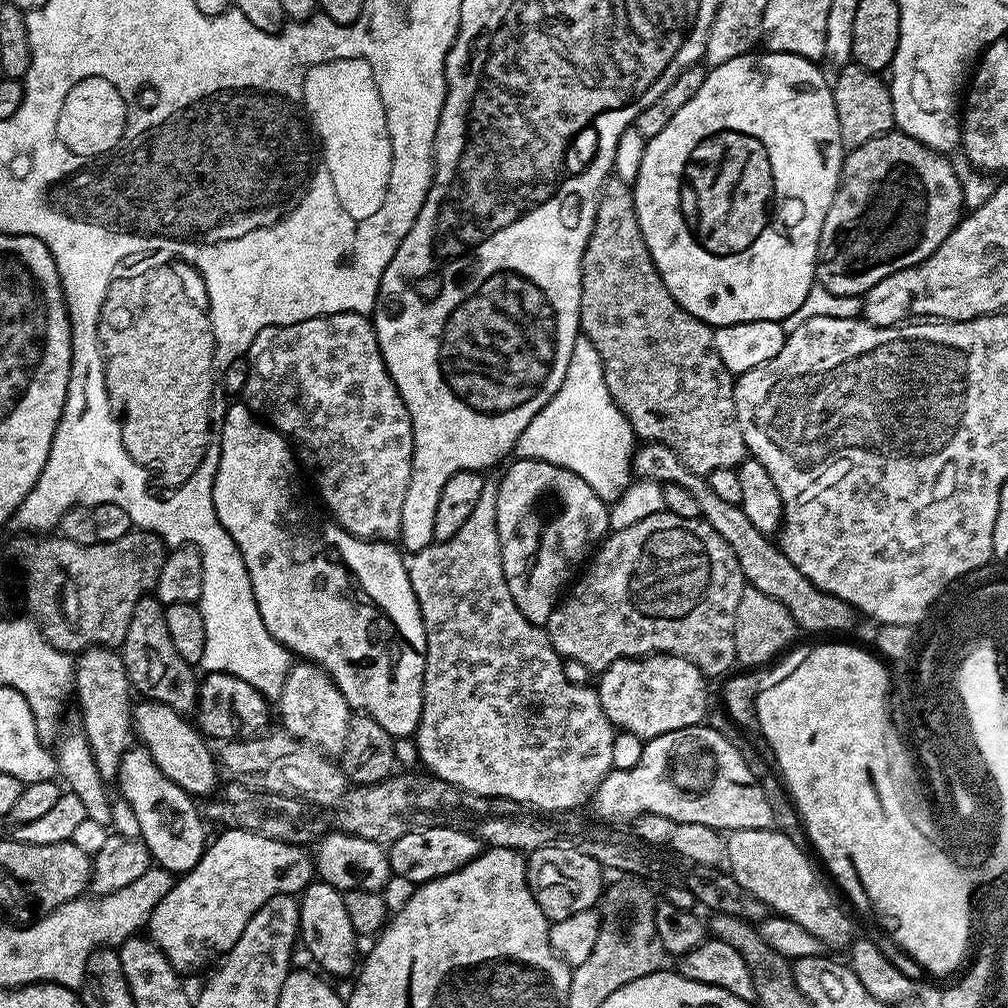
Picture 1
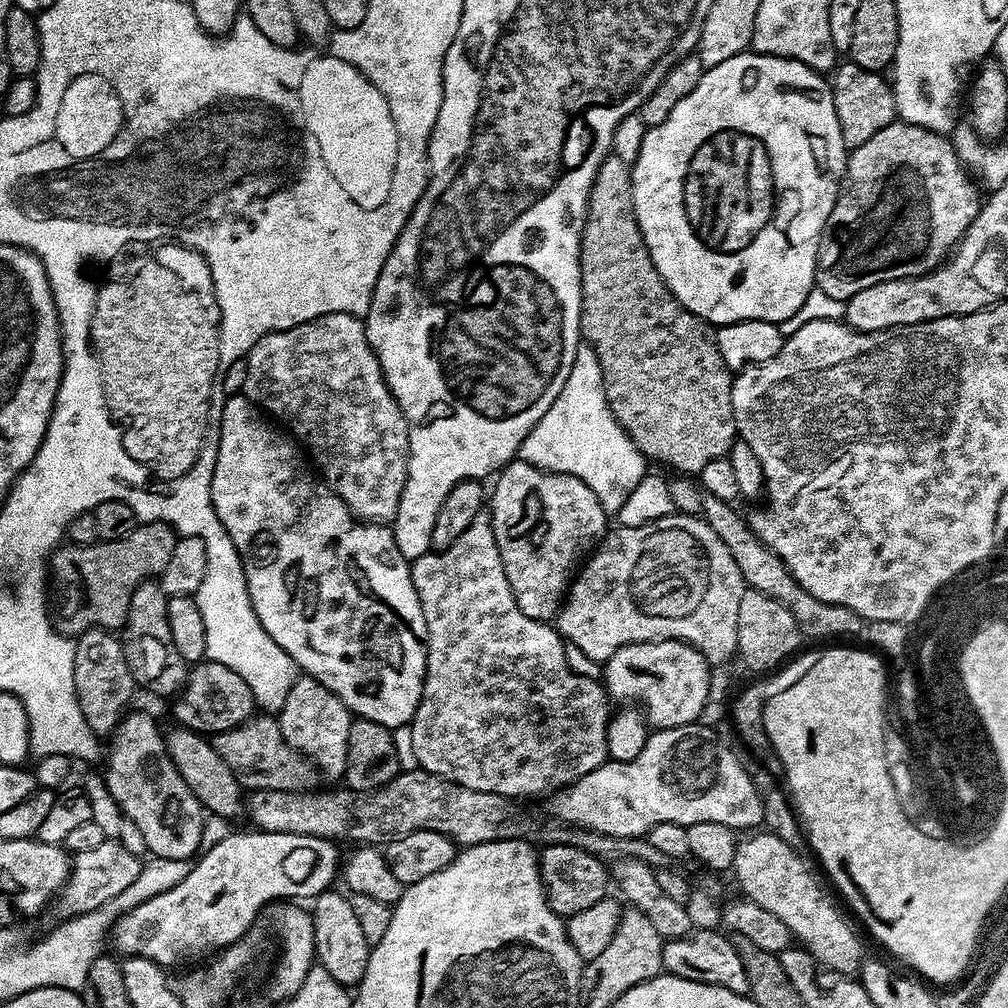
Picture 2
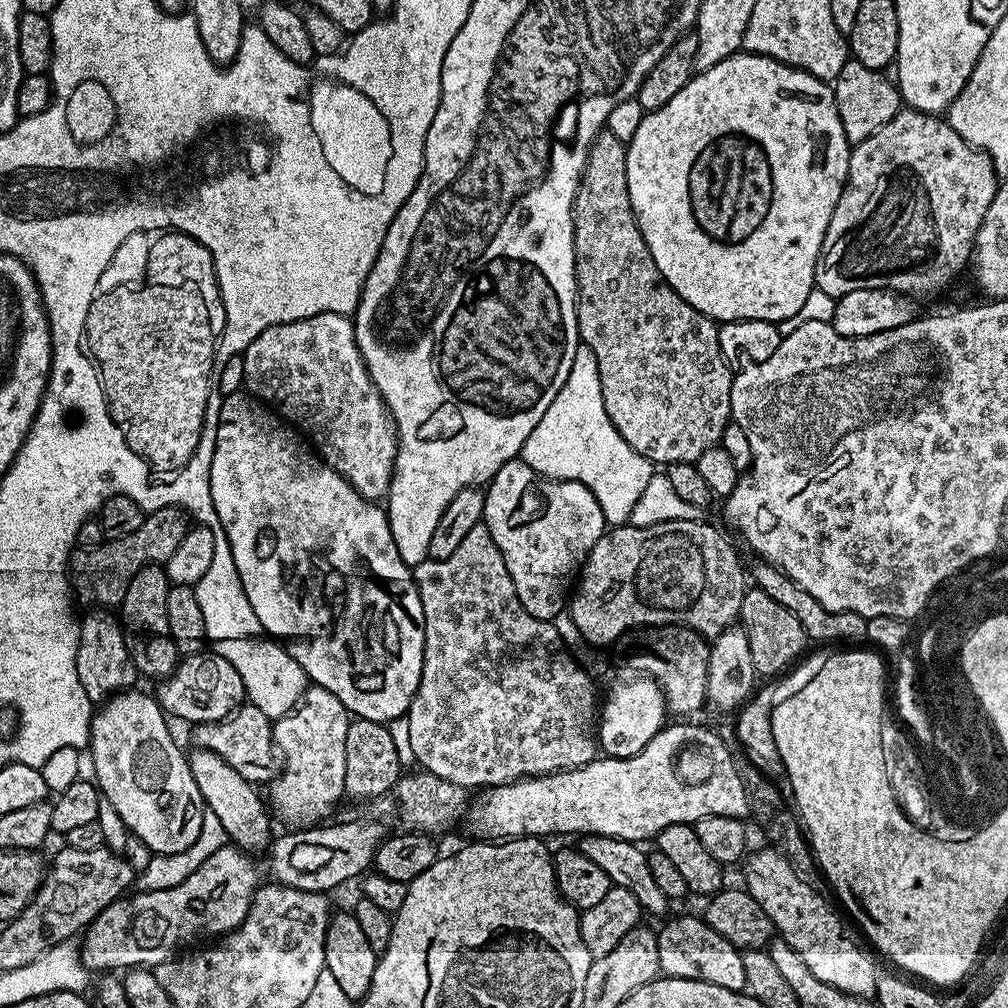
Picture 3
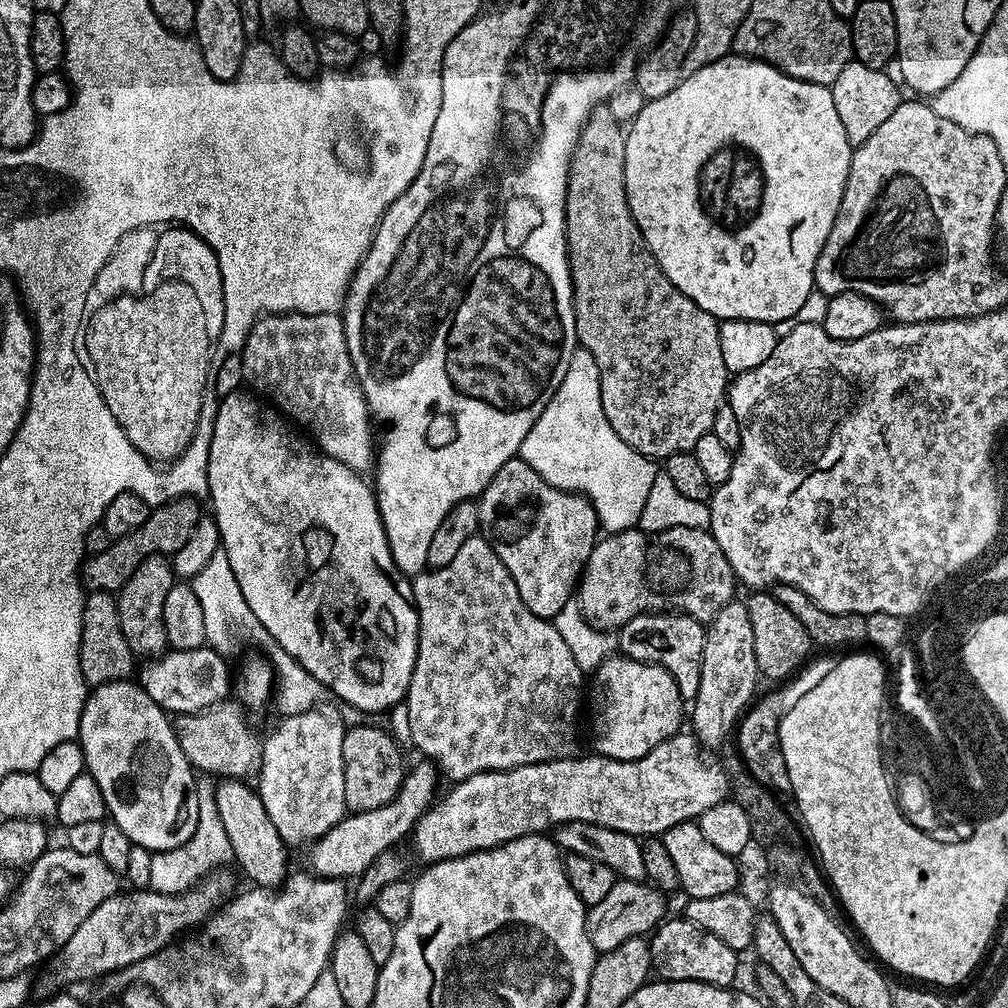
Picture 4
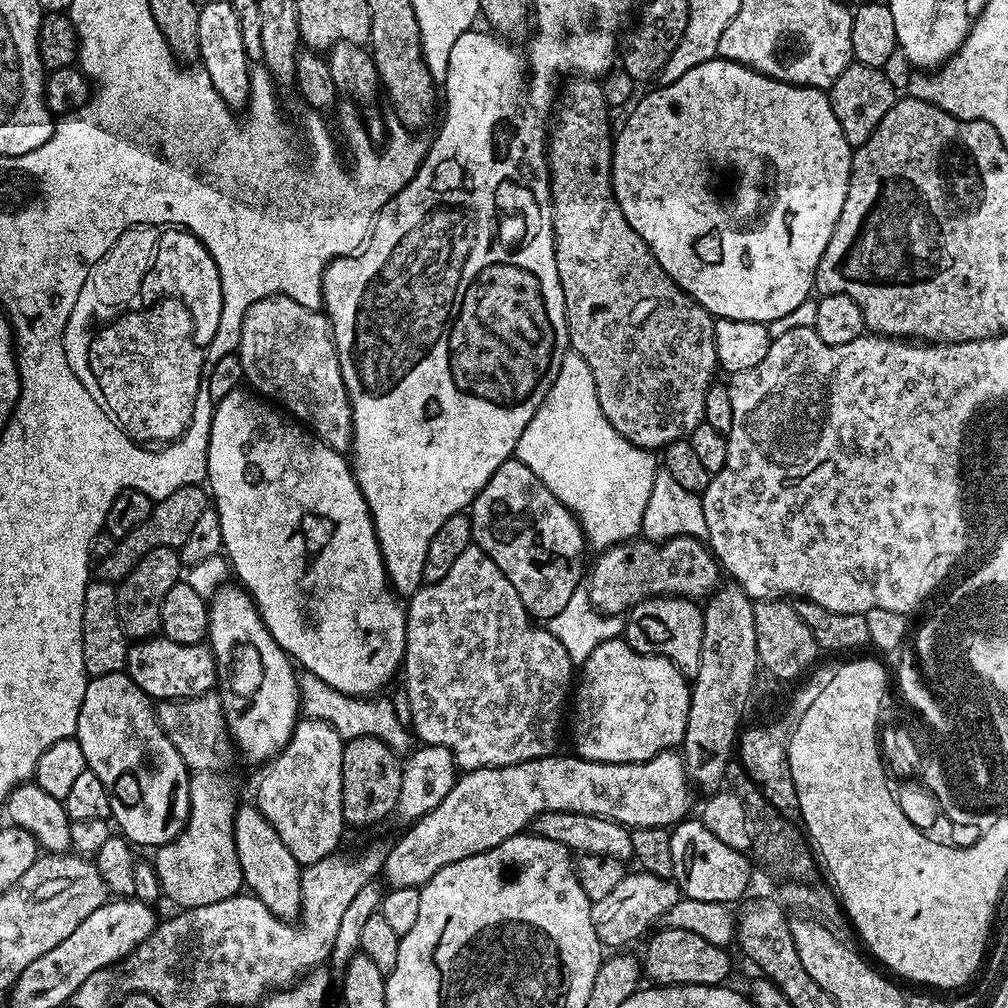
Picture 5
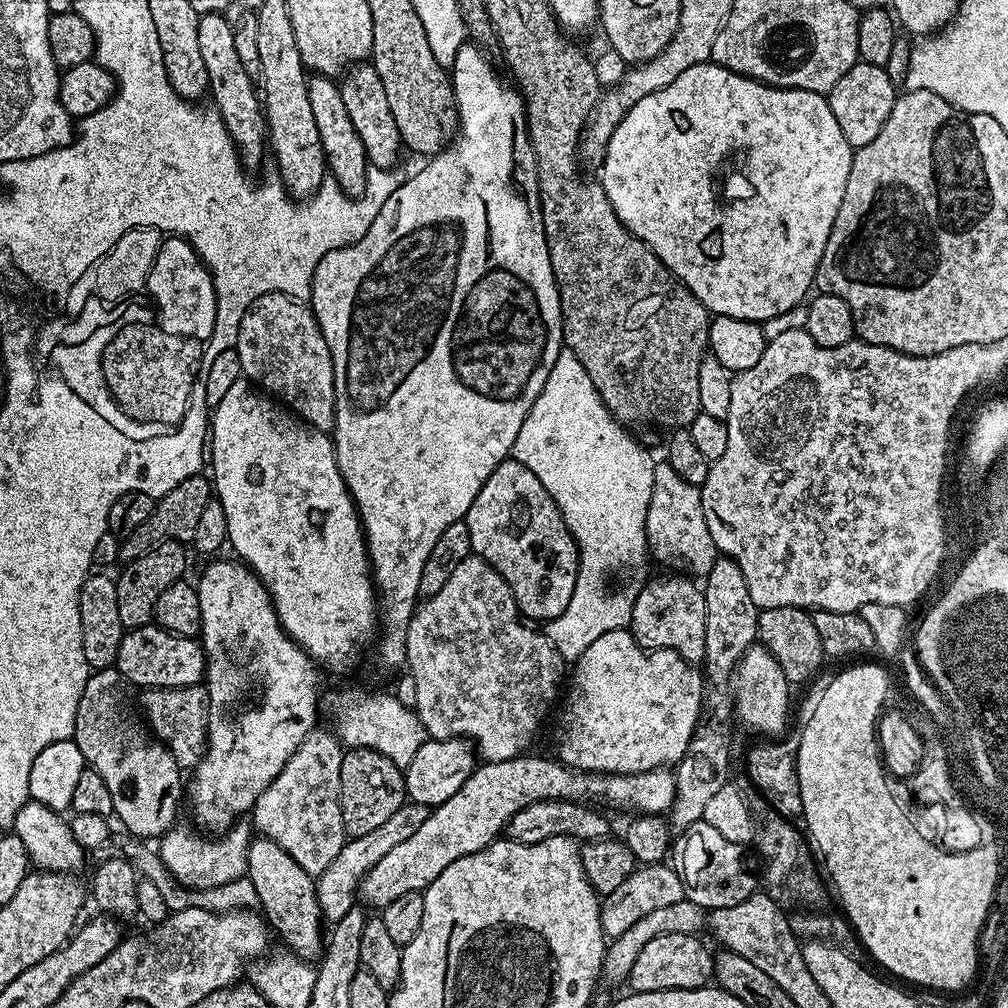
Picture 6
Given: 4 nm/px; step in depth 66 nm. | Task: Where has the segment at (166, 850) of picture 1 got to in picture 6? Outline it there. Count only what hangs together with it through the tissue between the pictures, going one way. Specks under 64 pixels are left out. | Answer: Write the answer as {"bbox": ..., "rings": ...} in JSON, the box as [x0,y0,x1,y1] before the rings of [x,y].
{"bbox":[74,666,182,838],"rings":[[[115,666],[95,669],[86,682],[86,690],[78,702],[74,739],[78,750],[82,750],[87,767],[98,770],[102,780],[110,789],[112,811],[115,819],[120,819],[125,829],[141,838],[159,838],[177,823],[176,811],[182,804],[182,769],[172,757],[172,751],[155,739],[134,709],[128,705],[129,685]]]}

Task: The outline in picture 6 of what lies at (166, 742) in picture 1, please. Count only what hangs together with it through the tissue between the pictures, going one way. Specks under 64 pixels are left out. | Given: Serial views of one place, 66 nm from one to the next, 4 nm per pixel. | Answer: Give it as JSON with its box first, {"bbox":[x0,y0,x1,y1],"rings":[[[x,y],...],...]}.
{"bbox":[246,838,326,961],"rings":[[[256,838],[249,846],[246,879],[254,882],[254,890],[260,899],[259,911],[267,927],[284,939],[283,947],[302,960],[315,961],[324,951],[326,936],[323,931],[320,933],[322,915],[312,873],[302,870],[278,842]]]}

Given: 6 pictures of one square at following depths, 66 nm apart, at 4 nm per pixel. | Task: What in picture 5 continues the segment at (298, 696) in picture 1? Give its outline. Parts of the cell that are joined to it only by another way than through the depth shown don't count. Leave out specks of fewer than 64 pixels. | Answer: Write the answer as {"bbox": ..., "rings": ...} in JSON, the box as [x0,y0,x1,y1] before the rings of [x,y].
{"bbox":[254,719,346,866],"rings":[[[301,719],[292,731],[290,742],[277,756],[267,761],[264,773],[260,776],[260,785],[256,788],[254,803],[260,813],[268,819],[270,826],[286,842],[286,850],[294,854],[301,866],[314,864],[320,859],[335,853],[340,848],[340,839],[344,836],[346,825],[342,814],[342,754],[345,741],[340,735],[321,720]]]}

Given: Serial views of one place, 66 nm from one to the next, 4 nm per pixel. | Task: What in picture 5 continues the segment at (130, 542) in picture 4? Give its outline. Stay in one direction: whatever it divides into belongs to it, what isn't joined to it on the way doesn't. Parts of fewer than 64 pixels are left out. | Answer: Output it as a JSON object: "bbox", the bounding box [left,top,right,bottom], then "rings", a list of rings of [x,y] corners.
{"bbox":[99,484,209,582],"rings":[[[199,484],[182,486],[178,490],[174,490],[174,494],[155,501],[152,506],[152,516],[146,518],[146,522],[142,522],[134,530],[130,530],[130,534],[126,534],[121,540],[118,540],[114,550],[110,550],[110,554],[106,554],[106,558],[99,561],[99,579],[109,582],[124,580],[126,574],[130,570],[134,570],[134,566],[138,566],[138,562],[142,558],[146,558],[146,554],[150,554],[150,550],[155,548],[179,550],[182,542],[186,542],[186,537],[191,533],[192,527],[198,523],[202,510],[206,510],[209,506],[209,493]]]}

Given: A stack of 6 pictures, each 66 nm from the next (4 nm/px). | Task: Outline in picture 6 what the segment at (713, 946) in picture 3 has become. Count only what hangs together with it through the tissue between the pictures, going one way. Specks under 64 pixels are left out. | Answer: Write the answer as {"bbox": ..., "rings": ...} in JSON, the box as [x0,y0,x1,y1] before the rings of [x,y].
{"bbox":[626,934,714,992],"rings":[[[658,934],[638,953],[626,981],[632,992],[665,992],[707,988],[714,980],[714,952],[700,941],[699,935]]]}

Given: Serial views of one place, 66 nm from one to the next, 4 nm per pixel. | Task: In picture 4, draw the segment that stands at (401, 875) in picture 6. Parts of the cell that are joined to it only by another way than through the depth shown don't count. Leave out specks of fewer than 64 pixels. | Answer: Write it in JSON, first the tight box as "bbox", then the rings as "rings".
{"bbox":[410,730,730,865],"rings":[[[681,730],[676,735],[666,738],[666,742],[654,746],[654,750],[650,750],[650,754],[646,754],[637,760],[611,760],[609,756],[592,755],[583,756],[583,754],[577,754],[567,760],[547,760],[546,762],[527,764],[526,766],[518,766],[517,768],[502,770],[501,772],[479,772],[470,778],[453,783],[451,785],[452,789],[448,792],[448,797],[444,801],[441,799],[439,802],[433,803],[432,807],[425,812],[423,818],[416,823],[416,827],[410,833],[410,841],[412,840],[412,848],[416,851],[417,858],[424,860],[423,863],[425,865],[436,864],[439,860],[449,860],[450,858],[465,856],[471,852],[481,852],[487,848],[496,848],[500,844],[517,840],[520,836],[544,834],[549,830],[555,829],[556,825],[565,824],[566,822],[594,822],[598,826],[606,826],[610,830],[625,832],[637,838],[656,838],[674,826],[695,821],[703,812],[710,810],[710,806],[718,806],[718,802],[727,800],[730,796],[728,776],[720,765],[719,759],[713,758],[711,760],[708,757],[711,755],[706,754],[705,749],[701,747],[693,733],[688,730]]]}

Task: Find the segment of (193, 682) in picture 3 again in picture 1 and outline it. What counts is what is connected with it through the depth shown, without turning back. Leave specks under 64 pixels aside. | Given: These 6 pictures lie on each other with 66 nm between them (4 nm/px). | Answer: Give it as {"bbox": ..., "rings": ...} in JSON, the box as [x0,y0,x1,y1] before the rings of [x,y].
{"bbox":[194,672,270,742],"rings":[[[210,672],[199,681],[194,720],[197,720],[195,723],[199,731],[213,741],[214,739],[220,740],[219,742],[249,740],[250,737],[260,735],[269,727],[268,707],[270,707],[268,697],[254,690],[250,682],[234,678],[234,674]]]}

